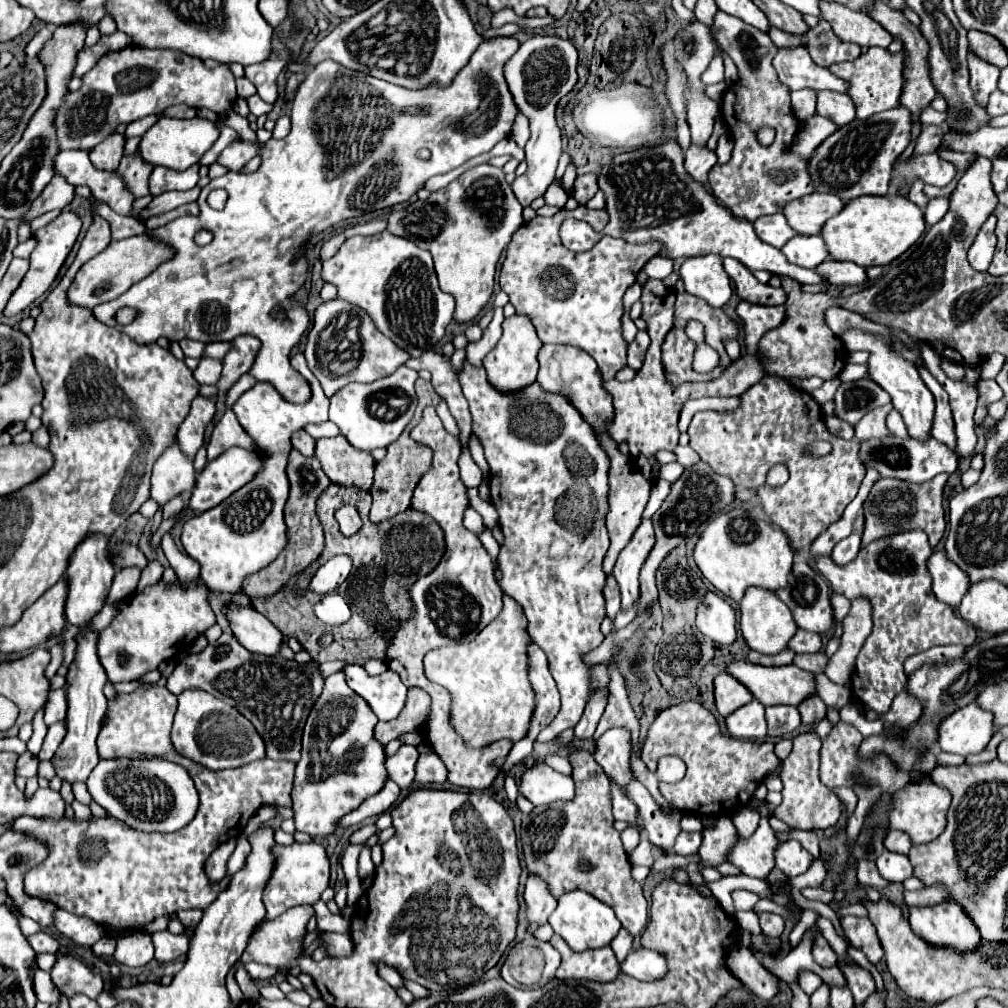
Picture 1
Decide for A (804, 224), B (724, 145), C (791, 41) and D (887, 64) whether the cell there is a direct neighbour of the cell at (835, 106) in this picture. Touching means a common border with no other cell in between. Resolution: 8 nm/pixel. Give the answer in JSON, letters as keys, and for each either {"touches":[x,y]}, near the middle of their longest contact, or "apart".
{"A":"apart","B":"apart","C":"apart","D":{"touches":[853,103]}}

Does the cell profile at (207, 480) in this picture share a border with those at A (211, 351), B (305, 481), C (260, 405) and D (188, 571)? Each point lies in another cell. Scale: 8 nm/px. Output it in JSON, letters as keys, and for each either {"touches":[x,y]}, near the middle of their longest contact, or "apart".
{"A":"apart","B":"apart","C":{"touches":[233,492]},"D":"apart"}

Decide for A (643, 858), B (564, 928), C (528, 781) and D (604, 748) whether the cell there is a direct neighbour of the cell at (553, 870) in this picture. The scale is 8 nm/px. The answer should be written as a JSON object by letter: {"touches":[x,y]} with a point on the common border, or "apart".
{"A":{"touches":[629,860]},"B":{"touches":[598,900]},"C":{"touches":[562,800]},"D":{"touches":[602,769]}}

